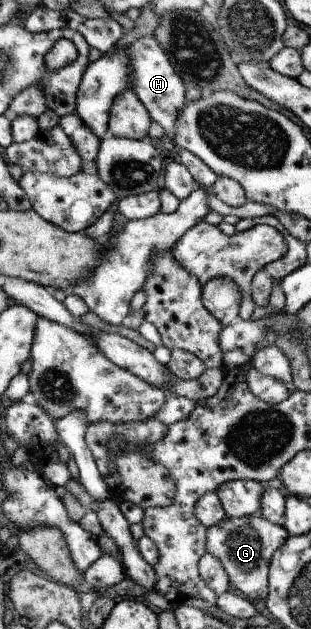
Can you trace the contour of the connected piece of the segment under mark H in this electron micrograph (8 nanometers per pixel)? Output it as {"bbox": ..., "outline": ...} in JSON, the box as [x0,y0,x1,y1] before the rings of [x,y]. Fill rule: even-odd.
{"bbox":[126,36,186,139],"outline":[[[143,36],[126,47],[131,58],[131,69],[129,86],[136,92],[137,97],[145,103],[146,110],[150,116],[164,128],[165,134],[173,139],[174,127],[177,116],[186,104],[186,84],[183,78],[172,68],[164,49],[154,36]]]}

